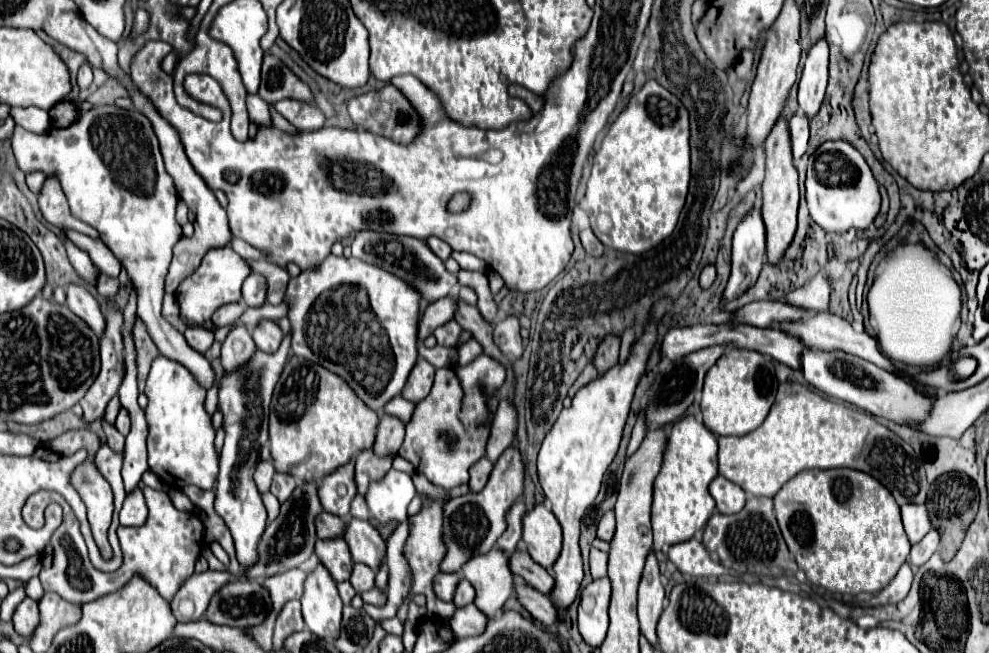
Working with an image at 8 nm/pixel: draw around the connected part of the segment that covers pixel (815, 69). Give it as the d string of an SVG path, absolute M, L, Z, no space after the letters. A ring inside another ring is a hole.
M820 39L808 53L800 87L798 87L798 103L800 111L812 119L824 101L828 83L828 43L826 39Z

